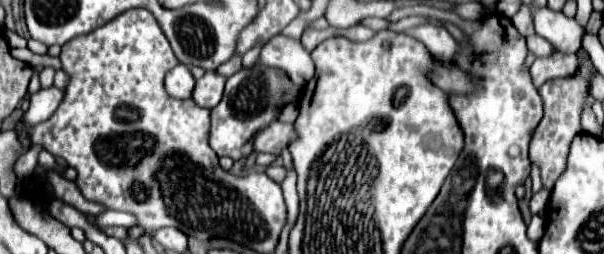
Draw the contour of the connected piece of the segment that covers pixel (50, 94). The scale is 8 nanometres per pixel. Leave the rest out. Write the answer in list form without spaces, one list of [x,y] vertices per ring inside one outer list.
[[[51,86],[51,88],[43,88],[37,94],[31,96],[31,104],[29,110],[25,112],[25,122],[29,124],[39,124],[41,120],[47,120],[59,106],[61,102],[61,90]]]

